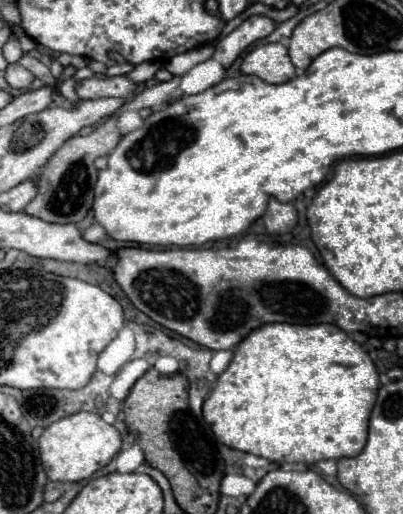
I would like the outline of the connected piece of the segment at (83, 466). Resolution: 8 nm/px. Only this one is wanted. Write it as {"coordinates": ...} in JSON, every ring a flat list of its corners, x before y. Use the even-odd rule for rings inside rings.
{"coordinates":[[76,412,54,424,50,424,38,440,40,444,40,460,50,480,60,482,80,482,90,478,96,470,104,468,112,456,120,450,122,440,120,432,106,424,98,414,92,412]]}

